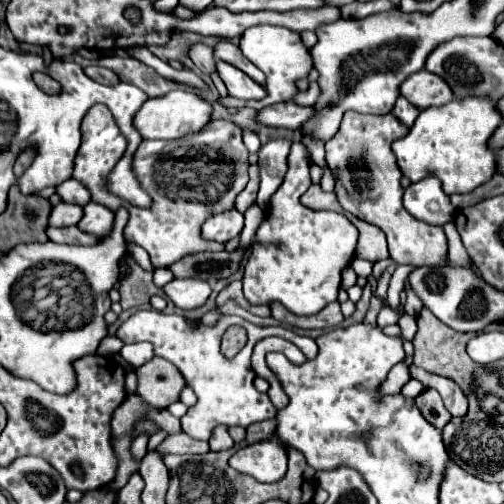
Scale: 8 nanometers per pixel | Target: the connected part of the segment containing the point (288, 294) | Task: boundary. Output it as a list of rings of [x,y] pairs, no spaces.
[[[303,143],[291,145],[287,163],[289,171],[283,185],[273,193],[265,211],[267,217],[253,237],[251,255],[243,267],[243,293],[251,305],[279,301],[295,315],[313,315],[337,301],[341,273],[355,257],[359,233],[341,213],[313,211],[301,205],[299,199],[311,183],[307,149]]]

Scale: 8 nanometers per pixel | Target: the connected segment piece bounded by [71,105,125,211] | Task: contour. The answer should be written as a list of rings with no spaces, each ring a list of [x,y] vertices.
[[[93,105],[87,111],[87,115],[85,115],[85,119],[81,123],[81,135],[87,135],[87,137],[81,137],[81,147],[79,147],[79,153],[75,157],[71,177],[77,179],[77,181],[83,181],[83,185],[87,185],[87,189],[91,193],[91,201],[101,203],[111,211],[117,211],[119,207],[125,207],[125,203],[119,197],[111,195],[105,189],[107,173],[113,169],[113,165],[119,161],[119,157],[125,151],[125,137],[121,135],[119,127],[115,125],[115,119],[113,119],[111,111],[105,105]]]

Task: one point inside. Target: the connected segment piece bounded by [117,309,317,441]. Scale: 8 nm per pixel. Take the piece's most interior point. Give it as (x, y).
(224, 387)

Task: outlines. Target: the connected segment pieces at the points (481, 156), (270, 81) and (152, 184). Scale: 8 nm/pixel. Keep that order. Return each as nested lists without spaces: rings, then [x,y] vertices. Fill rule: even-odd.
[[[467,97],[465,101],[453,99],[443,107],[423,109],[409,133],[391,147],[401,173],[411,183],[423,179],[427,173],[435,175],[441,179],[447,195],[473,191],[495,175],[495,151],[487,149],[487,139],[503,121],[495,111],[495,105],[481,97]]]
[[[259,25],[259,27],[249,27],[243,37],[241,37],[241,43],[239,43],[243,55],[253,63],[257,65],[265,77],[267,77],[267,99],[261,99],[261,101],[243,101],[233,98],[231,96],[220,97],[219,103],[226,108],[240,108],[240,107],[253,107],[253,109],[261,109],[265,105],[271,105],[271,103],[279,103],[279,101],[289,101],[295,93],[297,93],[297,87],[295,87],[295,81],[301,79],[301,77],[307,77],[307,73],[311,71],[313,67],[313,61],[309,57],[309,51],[307,47],[301,43],[301,37],[299,33],[287,29],[287,27],[273,27],[273,25]]]
[[[209,121],[199,133],[191,133],[173,141],[143,141],[133,157],[133,173],[139,179],[141,187],[149,193],[153,203],[149,209],[127,207],[129,221],[123,229],[125,241],[143,247],[149,253],[153,267],[169,267],[187,253],[223,251],[221,243],[203,239],[201,225],[203,221],[207,221],[207,217],[233,207],[235,197],[245,189],[249,181],[247,157],[249,153],[243,145],[243,131],[231,121]]]

